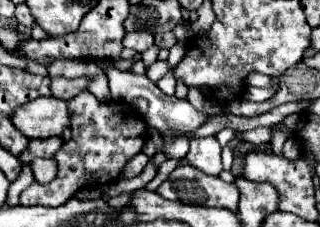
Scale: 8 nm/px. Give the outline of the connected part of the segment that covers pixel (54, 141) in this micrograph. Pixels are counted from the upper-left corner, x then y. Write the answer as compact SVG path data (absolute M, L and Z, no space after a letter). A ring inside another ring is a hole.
M51 136L47 140L29 140L29 146L25 150L25 154L19 156L19 160L31 160L31 158L53 158L53 154L59 150L59 146L63 144L61 136Z

